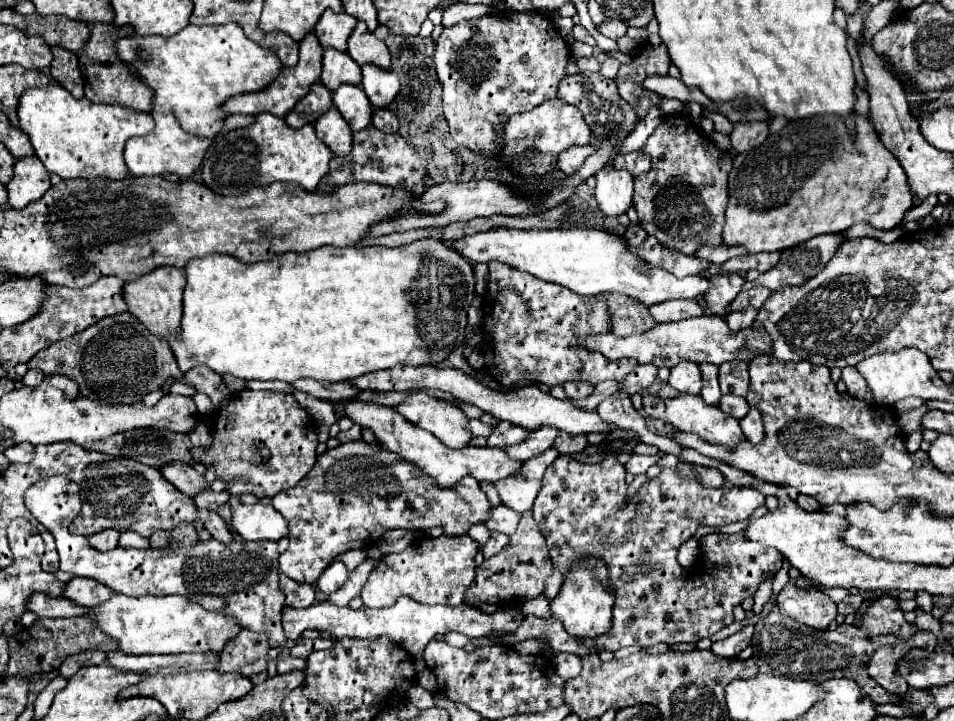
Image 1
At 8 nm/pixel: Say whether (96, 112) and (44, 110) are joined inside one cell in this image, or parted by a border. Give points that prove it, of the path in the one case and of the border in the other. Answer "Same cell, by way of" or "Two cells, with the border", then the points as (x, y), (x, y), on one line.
Same cell, by way of (56, 123)

